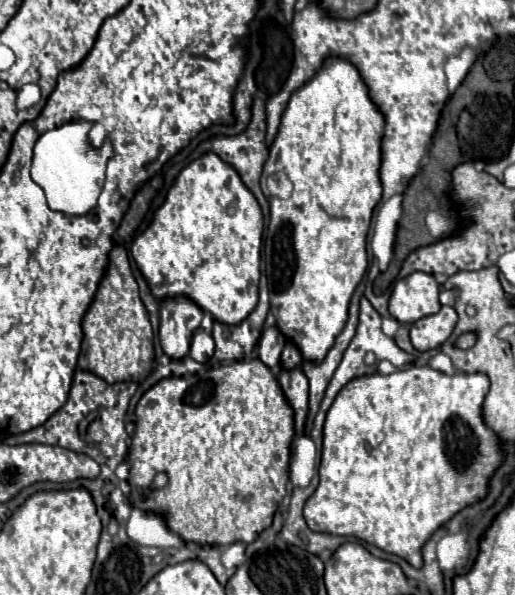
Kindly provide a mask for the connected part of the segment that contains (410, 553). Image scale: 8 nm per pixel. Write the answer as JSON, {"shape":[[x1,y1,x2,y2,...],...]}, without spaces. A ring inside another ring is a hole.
{"shape":[[422,366,422,368,410,368,410,370,396,370,394,374,370,374,366,378,358,378,358,382,350,382,350,386,344,386,338,392,338,398,332,402,328,414,326,414,326,422,324,422,324,448,322,448,322,462,318,468,320,474,320,484,316,488,316,492,312,494,312,498,306,502,304,506,304,518,306,524,314,530,314,532,328,532,328,534,336,534,336,536,356,536,358,540,364,540,384,552,396,554,404,560,408,560,414,568,422,568,424,560,422,560,422,546,430,540,430,536,444,526,448,520,452,520,452,516,456,516,460,510,464,510,466,506,472,506,476,502,480,502,480,496,486,494,486,486,492,478,492,472,496,470,494,464,498,464,498,434,486,426,484,422,484,398,488,394,490,388,490,380,486,374,442,374,430,366],[456,422,460,426,460,430,474,430,474,434,478,434,478,448,488,448,488,458,478,458,478,462,474,462,474,466,470,470,466,470,466,474,458,474,458,470,454,470,454,466,450,466,450,458,446,458,446,434,450,434,450,424]]}

